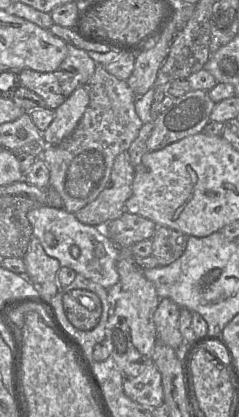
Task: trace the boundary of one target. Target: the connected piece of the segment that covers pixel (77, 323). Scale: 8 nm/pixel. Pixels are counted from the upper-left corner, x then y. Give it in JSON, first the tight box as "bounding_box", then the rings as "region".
{"bounding_box":[62,290,102,330],"region":[[[87,290],[62,292],[63,308],[68,321],[78,330],[94,329],[101,318],[102,304],[100,298]]]}

